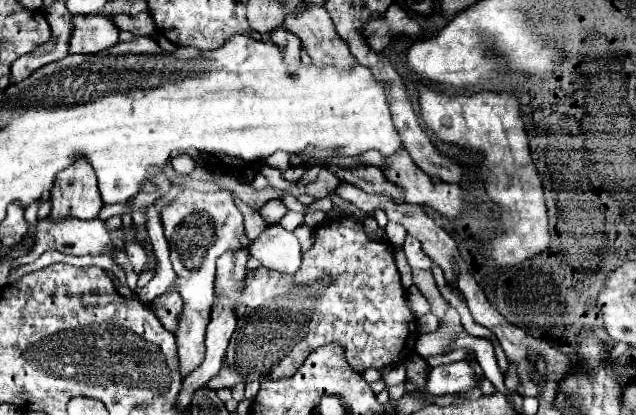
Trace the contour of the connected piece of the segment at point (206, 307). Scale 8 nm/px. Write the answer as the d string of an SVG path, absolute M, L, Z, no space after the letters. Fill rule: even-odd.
M186 189L174 201L160 209L160 219L170 245L170 259L178 275L176 289L184 301L184 313L180 319L180 329L176 331L176 343L180 357L180 373L182 377L186 377L204 359L204 333L210 323L216 259L226 251L242 249L240 237L246 233L244 215L240 213L232 191L200 193Z

